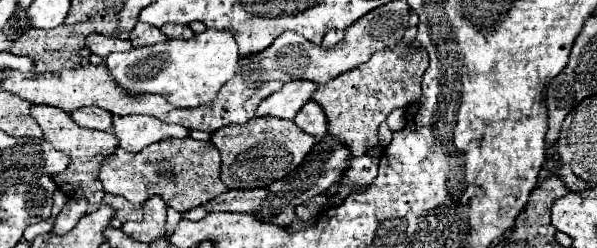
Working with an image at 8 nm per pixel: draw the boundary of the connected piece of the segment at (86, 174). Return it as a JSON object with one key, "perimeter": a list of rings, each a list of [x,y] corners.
{"perimeter":[[[32,106],[30,108],[30,114],[36,118],[36,122],[40,124],[42,132],[44,132],[44,140],[48,144],[52,144],[56,150],[64,152],[70,156],[70,166],[60,174],[54,176],[54,182],[56,186],[70,198],[80,198],[80,196],[86,196],[86,200],[90,204],[98,204],[104,196],[104,190],[102,190],[102,184],[98,180],[98,170],[100,170],[100,162],[112,154],[118,146],[118,140],[114,138],[112,132],[100,132],[100,130],[88,130],[88,128],[82,128],[78,126],[68,112],[64,110],[58,110],[54,106]]]}

